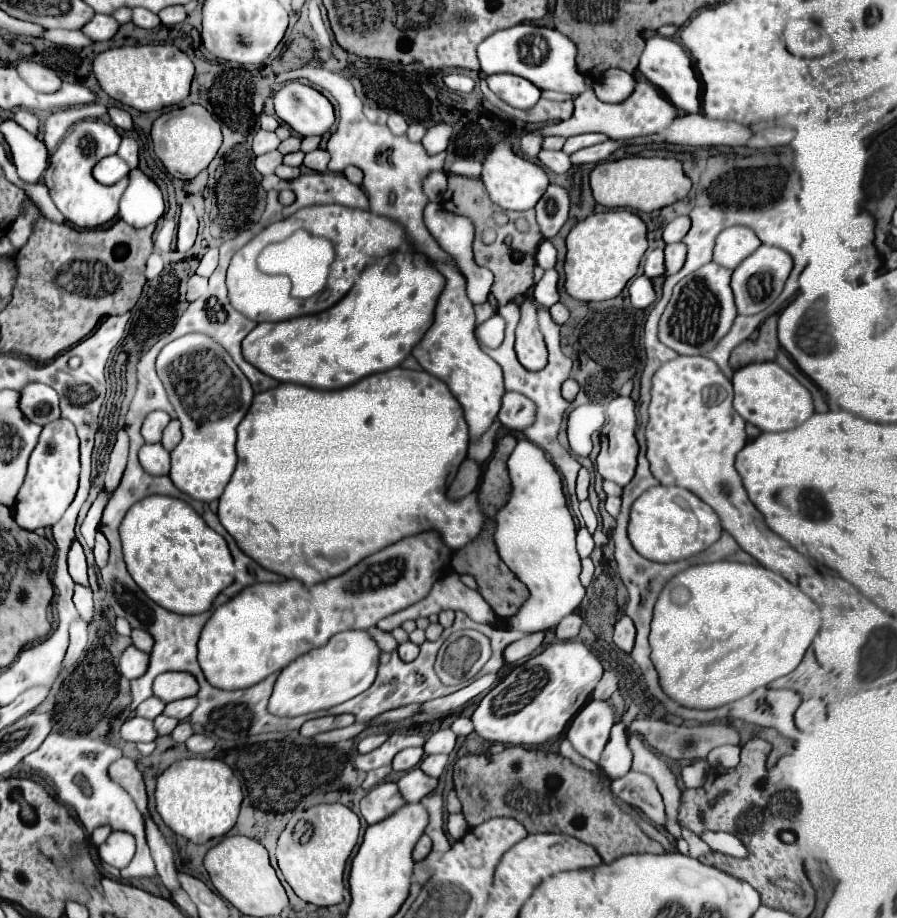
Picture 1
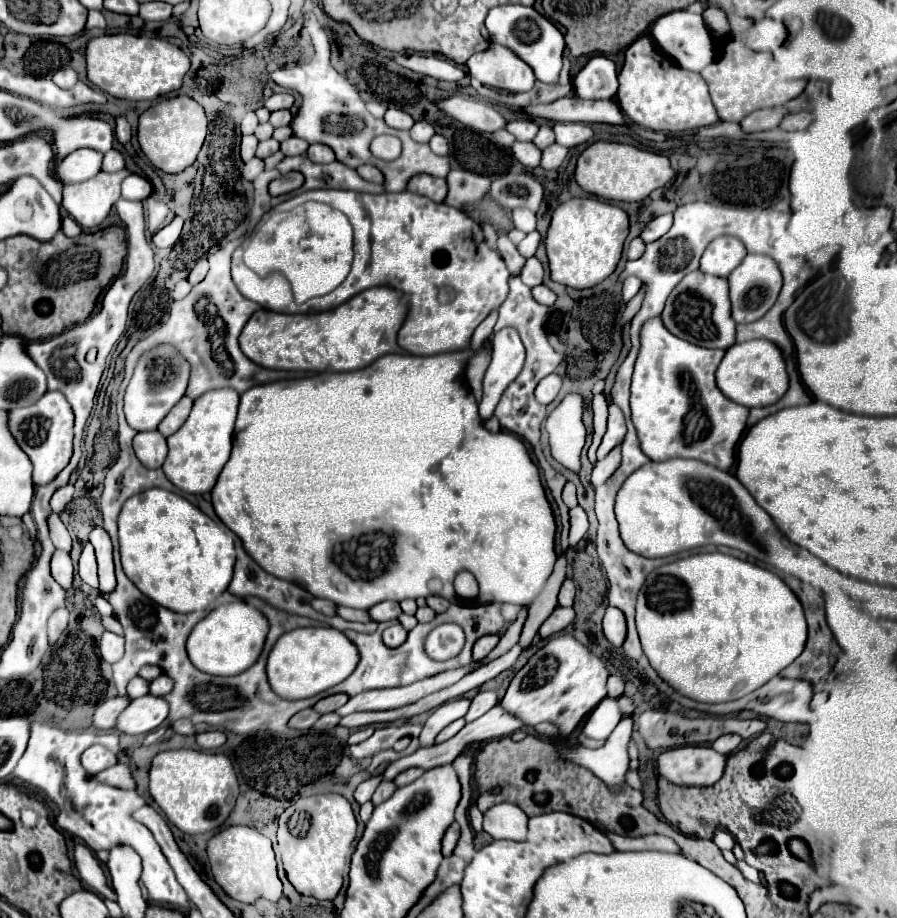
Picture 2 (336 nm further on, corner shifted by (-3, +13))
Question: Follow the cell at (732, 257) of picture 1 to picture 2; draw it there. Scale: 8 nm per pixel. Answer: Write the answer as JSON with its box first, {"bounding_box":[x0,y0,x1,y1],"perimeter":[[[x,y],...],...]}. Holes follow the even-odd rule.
{"bounding_box":[700,236,746,278],"perimeter":[[[720,236],[708,244],[702,254],[700,270],[712,276],[728,278],[730,272],[744,260],[746,246],[734,236]]]}

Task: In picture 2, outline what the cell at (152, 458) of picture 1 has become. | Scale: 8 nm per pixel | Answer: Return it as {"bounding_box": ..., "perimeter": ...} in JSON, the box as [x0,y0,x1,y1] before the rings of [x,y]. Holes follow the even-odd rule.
{"bounding_box":[134,430,168,468],"perimeter":[[[158,430],[138,432],[134,436],[134,452],[146,468],[160,468],[168,454],[166,438]]]}

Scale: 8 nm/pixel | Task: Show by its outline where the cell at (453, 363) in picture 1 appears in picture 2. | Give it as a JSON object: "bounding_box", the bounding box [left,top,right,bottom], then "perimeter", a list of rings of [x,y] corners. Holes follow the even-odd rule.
{"bounding_box":[232,190,510,356],"perimeter":[[[310,190],[290,198],[288,202],[282,202],[280,206],[284,206],[284,210],[292,210],[294,206],[308,200],[324,202],[348,216],[352,224],[352,270],[334,292],[322,298],[308,300],[306,304],[294,304],[294,294],[290,292],[290,284],[286,284],[286,276],[278,276],[278,272],[272,272],[270,276],[260,276],[254,270],[250,270],[242,262],[242,254],[244,254],[244,244],[242,244],[232,254],[232,280],[242,296],[250,298],[252,302],[258,302],[266,310],[284,312],[284,314],[324,312],[344,304],[346,300],[350,300],[352,296],[356,296],[366,288],[392,286],[404,292],[410,302],[410,312],[406,316],[406,322],[402,324],[402,330],[398,332],[398,346],[408,352],[414,352],[416,356],[426,356],[426,354],[430,356],[430,354],[470,348],[470,338],[476,326],[490,314],[490,310],[498,308],[508,294],[510,272],[506,270],[504,260],[488,248],[480,224],[474,222],[458,208],[436,204],[430,198],[412,194],[412,192],[364,194],[364,192],[350,192],[350,190]]]}

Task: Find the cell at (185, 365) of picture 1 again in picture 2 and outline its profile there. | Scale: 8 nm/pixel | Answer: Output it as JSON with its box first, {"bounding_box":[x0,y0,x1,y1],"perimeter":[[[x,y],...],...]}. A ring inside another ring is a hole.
{"bounding_box":[164,388,240,494],"perimeter":[[[218,388],[206,392],[202,398],[194,400],[192,412],[182,428],[168,436],[168,458],[164,462],[166,478],[180,490],[190,494],[204,494],[214,488],[216,478],[230,458],[232,432],[238,410],[240,394],[232,388]]]}

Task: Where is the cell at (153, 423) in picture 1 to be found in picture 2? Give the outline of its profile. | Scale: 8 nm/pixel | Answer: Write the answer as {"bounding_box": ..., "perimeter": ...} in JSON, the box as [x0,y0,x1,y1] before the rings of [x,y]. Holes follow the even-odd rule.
{"bounding_box":[124,346,190,432],"perimeter":[[[158,346],[146,352],[134,370],[134,376],[126,388],[124,396],[124,414],[128,424],[142,432],[142,430],[156,430],[162,418],[170,412],[170,408],[184,396],[188,384],[190,366],[188,362],[170,346]]]}

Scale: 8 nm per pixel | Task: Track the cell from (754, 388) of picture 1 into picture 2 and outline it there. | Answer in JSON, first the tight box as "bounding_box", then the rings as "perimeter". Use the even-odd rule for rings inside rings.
{"bounding_box":[716,340,788,408],"perimeter":[[[748,340],[734,344],[730,350],[726,350],[726,356],[716,370],[716,382],[722,394],[732,402],[748,408],[770,406],[788,390],[788,374],[782,352],[776,344],[770,344],[770,340]]]}

